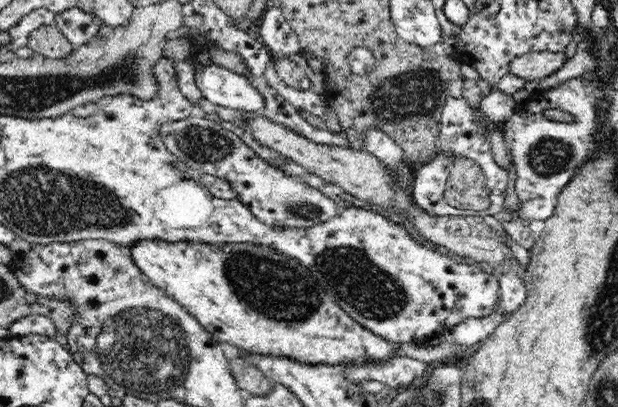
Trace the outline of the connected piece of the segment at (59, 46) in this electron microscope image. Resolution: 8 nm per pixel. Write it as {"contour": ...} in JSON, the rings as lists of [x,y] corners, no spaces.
{"contour":[[[57,24],[41,26],[34,30],[27,46],[38,56],[53,60],[70,56],[76,47],[64,36]]]}

